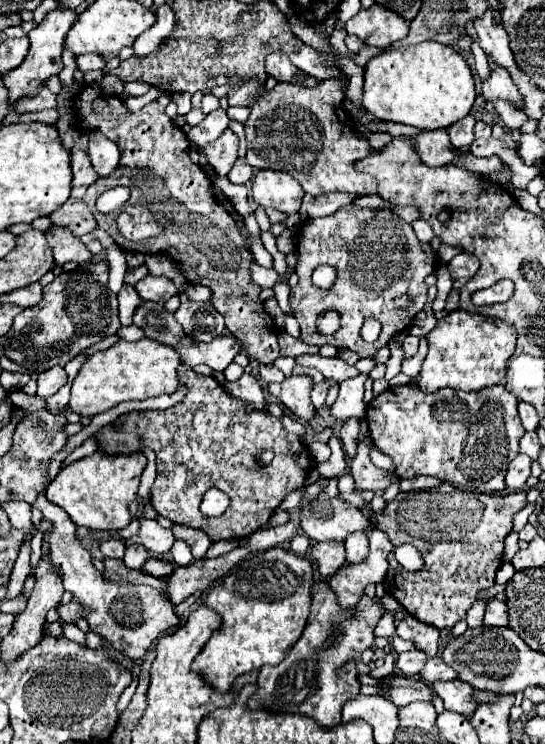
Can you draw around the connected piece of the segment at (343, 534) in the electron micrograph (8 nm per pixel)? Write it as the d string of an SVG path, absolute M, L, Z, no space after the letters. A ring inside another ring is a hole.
M322 493L300 507L300 529L312 541L344 541L350 533L366 529L368 519L354 505Z

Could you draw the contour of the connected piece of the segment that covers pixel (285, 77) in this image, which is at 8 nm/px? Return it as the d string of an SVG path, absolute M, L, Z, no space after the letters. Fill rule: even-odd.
M276 51L266 57L266 73L270 77L274 77L278 83L296 83L296 85L304 85L304 87L312 87L312 85L320 83L320 79L302 75L302 71L292 65L292 61L288 59L288 55L284 51Z

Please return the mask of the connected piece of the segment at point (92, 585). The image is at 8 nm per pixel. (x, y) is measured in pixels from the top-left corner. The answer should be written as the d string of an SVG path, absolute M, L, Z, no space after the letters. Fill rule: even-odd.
M42 493L36 503L36 509L42 511L42 517L52 521L54 529L48 533L50 541L50 559L52 559L52 571L60 573L64 589L70 591L74 597L80 599L86 619L90 623L90 629L104 637L114 649L116 645L120 651L124 651L126 657L132 661L138 661L146 655L148 647L168 629L176 627L180 621L174 615L172 603L166 599L166 595L158 589L152 589L148 585L120 585L110 583L102 577L100 571L94 569L90 563L90 553L82 547L82 543L76 539L76 525L70 521L68 513L64 509L52 505L46 495Z

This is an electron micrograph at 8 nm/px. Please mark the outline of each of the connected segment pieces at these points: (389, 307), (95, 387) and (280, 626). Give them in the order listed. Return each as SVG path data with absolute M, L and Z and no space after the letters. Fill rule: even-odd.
M346 205L334 215L308 219L298 229L296 247L296 273L300 281L290 293L290 305L300 323L302 341L316 347L334 345L338 349L350 349L358 353L358 357L372 357L380 347L386 347L392 335L410 327L428 297L424 279L436 271L436 255L432 253L430 243L426 243L424 251L412 225L402 221L390 209L360 209ZM316 265L330 265L336 269L338 277L330 289L312 285L310 275ZM398 295L412 295L414 305L410 309L396 309L394 297ZM326 311L340 313L340 329L332 335L322 335L316 329L318 315ZM366 319L376 319L382 323L380 337L372 343L366 343L360 335L360 327Z
M122 339L118 345L92 355L82 365L72 385L70 411L82 417L92 417L122 401L144 401L148 397L174 393L178 389L178 365L180 355L170 345L162 345L152 339L140 339L136 343Z
M274 547L252 553L236 567L220 585L212 587L204 605L220 613L222 627L214 631L208 645L194 659L192 669L200 671L206 683L220 693L232 689L236 677L262 665L278 665L300 639L312 603L314 567L304 557Z

